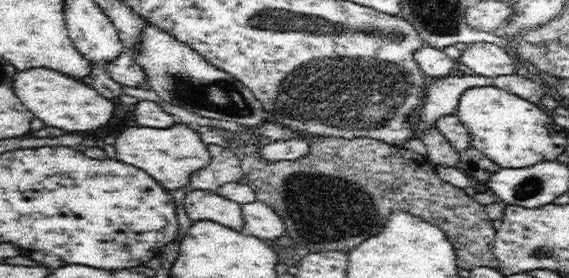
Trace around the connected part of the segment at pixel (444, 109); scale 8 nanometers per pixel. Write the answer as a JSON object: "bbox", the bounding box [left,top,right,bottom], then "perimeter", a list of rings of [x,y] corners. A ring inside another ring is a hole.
{"bbox":[413,75,492,139],"perimeter":[[[482,75],[447,76],[436,78],[425,90],[423,104],[418,111],[421,123],[414,128],[413,137],[422,139],[424,131],[434,125],[443,115],[456,113],[458,100],[466,89],[483,87],[492,84],[492,79]]]}

